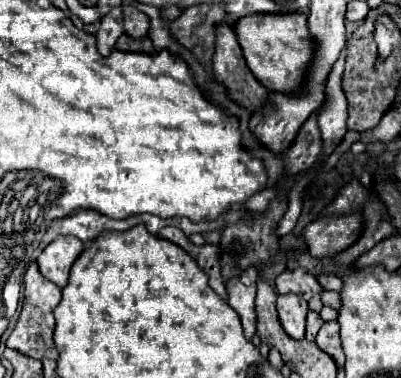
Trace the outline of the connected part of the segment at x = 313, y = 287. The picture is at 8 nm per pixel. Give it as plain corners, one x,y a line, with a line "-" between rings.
296,268
296,270
284,270
278,278
276,278
276,290
278,294
298,294
307,301
322,292
318,280
304,268

